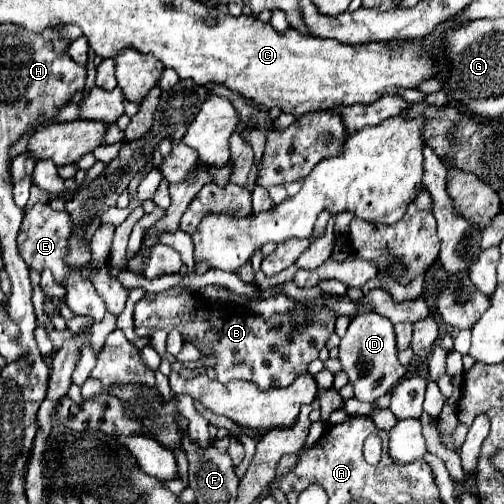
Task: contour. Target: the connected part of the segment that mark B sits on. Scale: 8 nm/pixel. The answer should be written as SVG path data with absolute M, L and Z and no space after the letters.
M165 291L145 295L135 305L135 333L139 337L149 337L153 331L177 329L183 339L193 341L201 353L213 351L217 357L217 379L223 383L231 381L251 381L259 389L287 387L295 377L307 373L307 367L317 359L321 347L331 337L335 329L335 313L323 311L309 325L291 325L289 317L275 315L269 321L245 311L239 305L203 301L189 291Z

